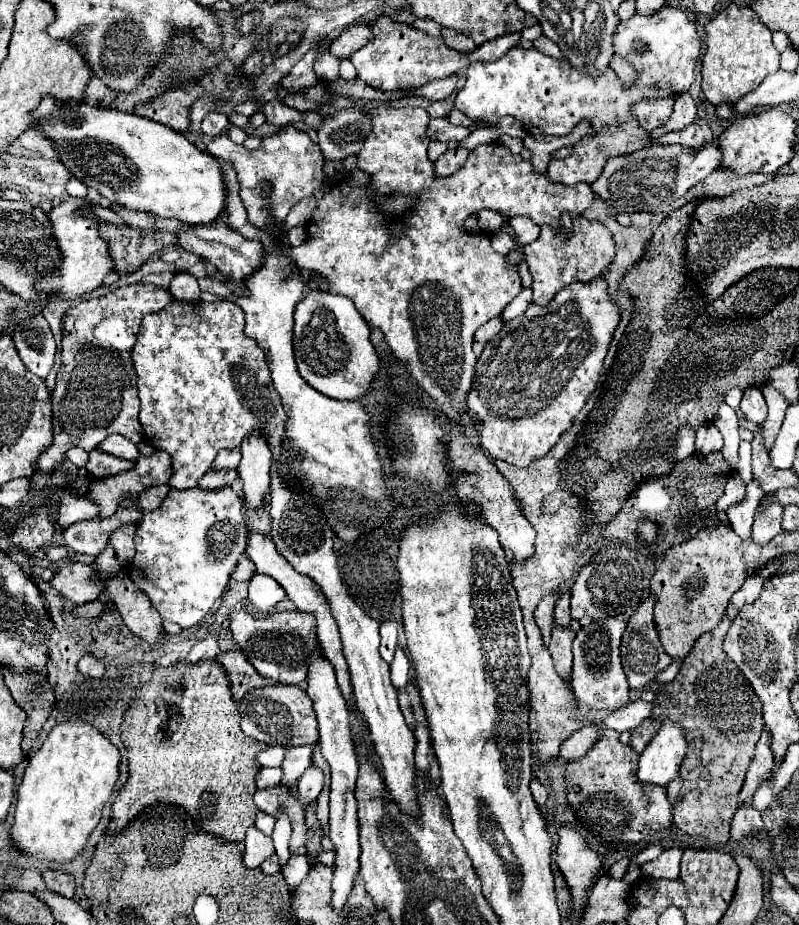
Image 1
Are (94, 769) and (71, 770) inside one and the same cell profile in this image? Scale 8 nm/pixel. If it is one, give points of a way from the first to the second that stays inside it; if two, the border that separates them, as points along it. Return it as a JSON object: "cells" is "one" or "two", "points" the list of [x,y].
{"cells":"one","points":[[83,769]]}

